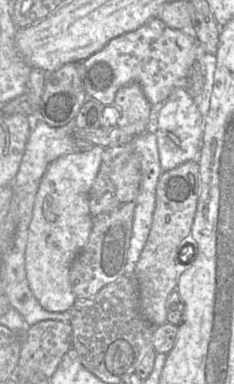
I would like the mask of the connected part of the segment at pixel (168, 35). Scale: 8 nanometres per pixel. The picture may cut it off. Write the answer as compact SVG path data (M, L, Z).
M154 17L138 29L110 40L100 51L82 61L84 67L83 85L88 99L94 99L103 106L114 104L117 91L132 82L138 83L153 108L159 107L177 86L189 86L189 74L198 60L198 44L195 38L184 30L172 29L162 20Z

